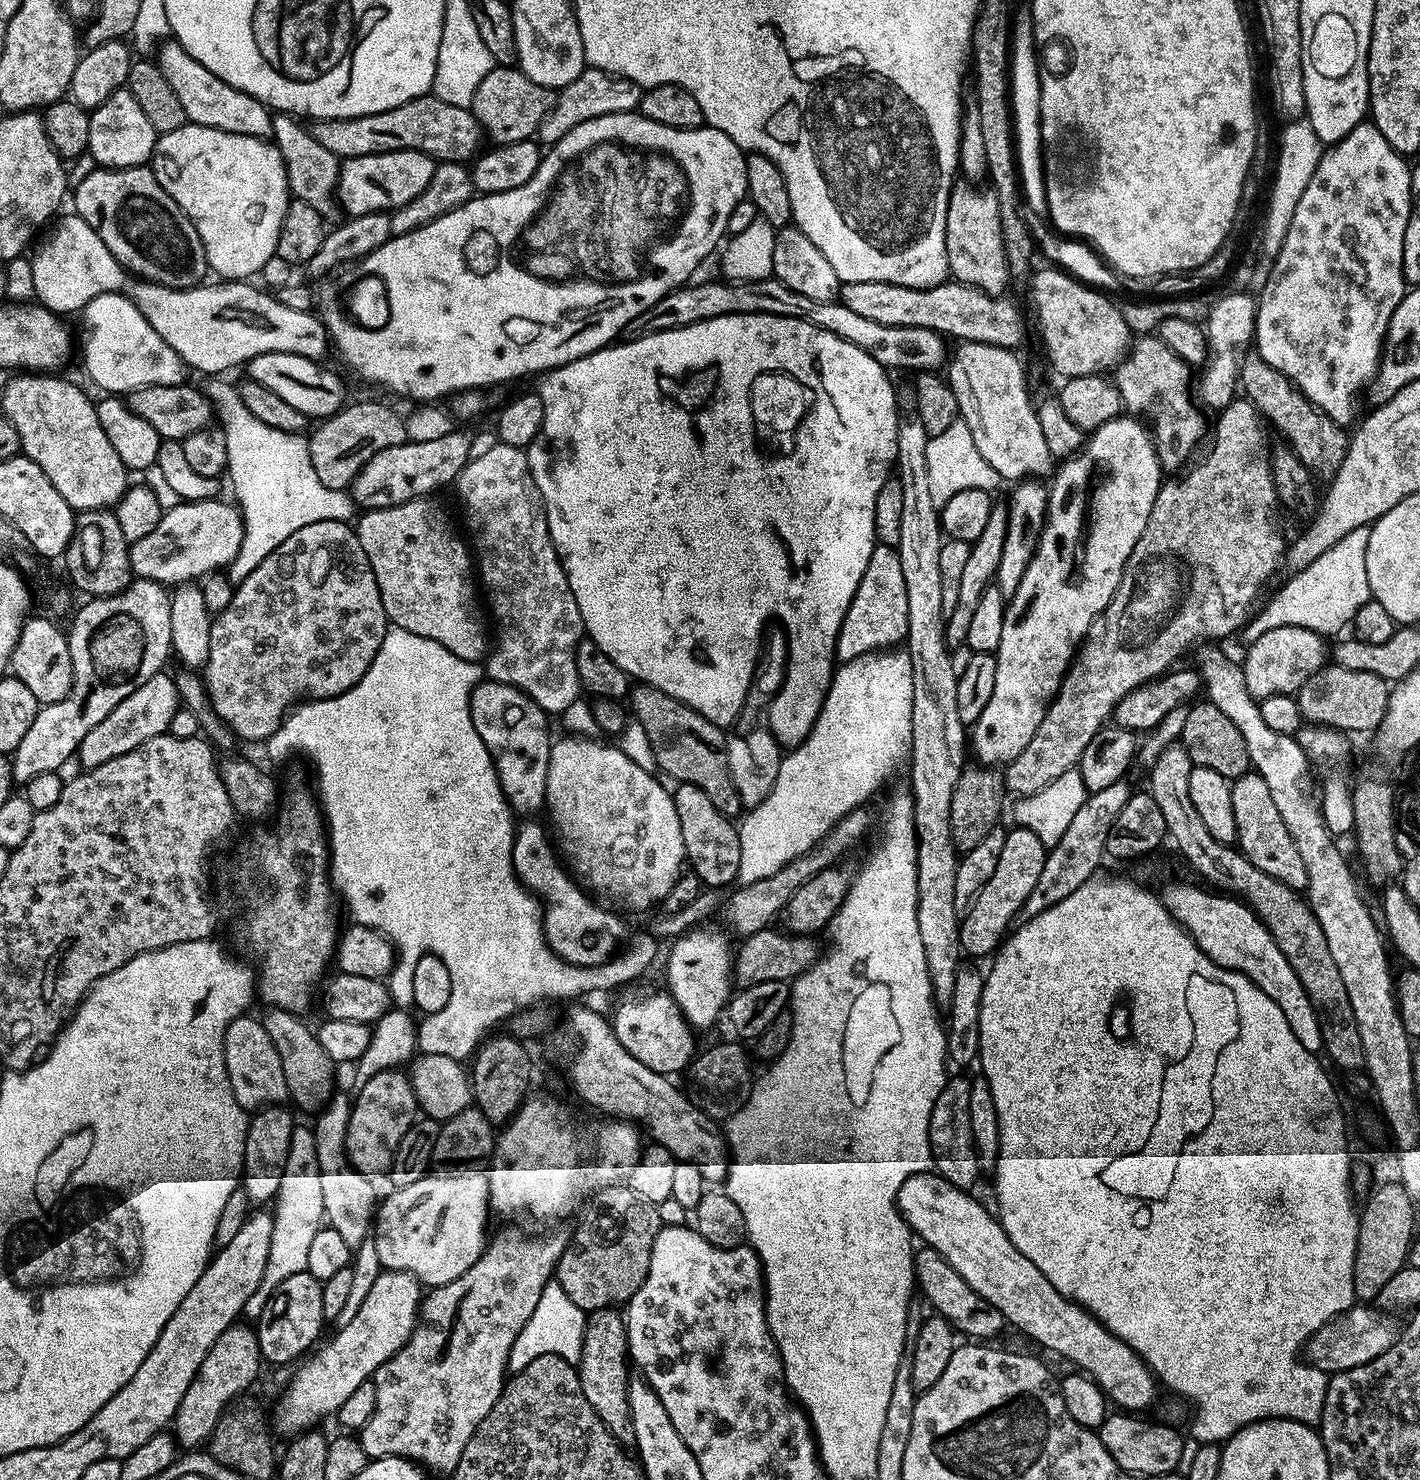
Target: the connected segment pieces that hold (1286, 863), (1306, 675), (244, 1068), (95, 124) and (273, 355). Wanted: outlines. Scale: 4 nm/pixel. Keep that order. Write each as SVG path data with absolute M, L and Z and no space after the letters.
M1249 770L1246 775L1231 781L1231 785L1236 844L1239 851L1250 862L1254 862L1258 870L1270 874L1270 878L1282 882L1286 887L1307 889L1306 866L1302 866L1298 846L1294 846L1294 838L1290 838L1290 830L1286 830L1286 822L1282 822L1282 814L1278 814L1278 806L1274 806L1274 798L1264 779L1257 772Z
M1278 626L1274 630L1266 630L1258 642L1247 645L1242 667L1246 686L1257 701L1268 696L1291 696L1300 691L1301 686L1325 667L1330 656L1330 648L1324 645L1325 637L1314 630L1306 630L1302 626Z
M252 1014L239 1016L224 1035L224 1061L234 1090L234 1098L245 1110L259 1110L269 1106L280 1106L289 1099L286 1074L282 1074L282 1058L270 1042L263 1023Z
M122 87L102 106L91 109L90 112L90 142L87 155L96 159L95 163L101 168L139 168L147 165L152 159L153 152L158 148L158 133L146 118L146 110L138 106L138 98Z
M271 352L258 354L258 358L248 361L246 371L251 379L262 382L266 390L274 390L274 394L278 394L278 398L282 398L286 406L294 406L294 410L298 410L303 416L327 418L339 412L345 400L343 382L324 366L323 363L302 358L298 354Z

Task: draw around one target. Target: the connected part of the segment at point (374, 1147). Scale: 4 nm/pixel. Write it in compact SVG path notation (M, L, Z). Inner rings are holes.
M391 1070L376 1074L366 1082L366 1086L363 1086L360 1092L355 1093L351 1101L345 1146L350 1164L359 1172L387 1173L392 1167L398 1142L402 1142L402 1134L406 1134L406 1130L410 1130L410 1126L417 1119L418 1105L412 1081L405 1073L403 1076L402 1072Z

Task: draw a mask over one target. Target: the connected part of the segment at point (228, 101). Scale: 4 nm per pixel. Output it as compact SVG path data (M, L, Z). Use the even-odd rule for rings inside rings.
M161 43L158 48L158 63L166 82L170 82L170 86L174 86L174 92L178 94L178 100L182 102L182 110L186 110L191 123L226 130L234 134L261 138L272 136L273 113L268 105L258 98L222 82L222 78L218 78L213 72L206 70L206 66L202 66L202 62L195 60L181 44Z

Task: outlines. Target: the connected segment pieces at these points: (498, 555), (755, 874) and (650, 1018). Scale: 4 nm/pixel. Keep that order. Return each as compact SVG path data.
M499 442L493 444L493 448L486 449L481 456L473 455L454 481L454 489L464 503L464 520L468 523L467 535L474 549L478 580L483 595L484 592L488 595L488 604L492 607L490 620L494 625L494 647L483 661L482 668L487 679L509 684L525 692L545 714L564 712L575 702L576 695L582 692L576 665L576 647L582 639L584 623L578 602L574 602L564 566L552 545L548 519L544 513L544 499L536 489L525 449Z
M881 650L878 652L867 652L864 656L859 656L853 660L843 661L833 671L832 685L828 687L828 693L824 699L824 704L820 707L818 718L814 722L814 726L810 730L810 734L802 741L801 744L795 745L791 749L792 752L783 757L780 761L780 769L778 770L778 778L774 778L774 786L770 790L770 794L766 794L766 798L755 806L749 807L743 813L742 821L739 823L738 831L740 833L740 857L738 858L738 874L737 881L741 885L753 884L762 878L766 878L770 874L774 874L778 870L782 870L782 866L786 866L794 858L798 858L803 852L809 852L811 848L815 848L819 844L824 835L828 833L842 817L861 807L868 799L875 794L880 788L880 783L895 770L900 764L900 759L905 759L906 753L909 751L912 742L912 695L914 694L914 686L912 685L912 667L910 666L910 658L907 651L904 650Z
M660 990L649 996L640 996L637 1000L622 1001L616 1013L610 1016L610 1023L618 1042L622 1042L622 1046L626 1046L626 1050L630 1050L630 1054L642 1062L642 1066L650 1066L650 1070L655 1072L683 1073L697 1055L693 1029L667 991Z

